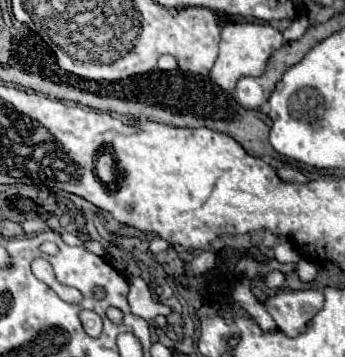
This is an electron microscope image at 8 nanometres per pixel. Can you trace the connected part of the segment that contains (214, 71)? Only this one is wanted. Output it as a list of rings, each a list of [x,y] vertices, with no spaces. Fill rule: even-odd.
[[[222,21],[220,23],[220,55],[210,69],[208,77],[222,87],[224,91],[232,91],[236,87],[236,81],[244,75],[250,77],[260,77],[266,71],[266,63],[272,55],[272,51],[280,49],[284,45],[284,37],[278,29],[274,29],[268,23],[230,23]]]

